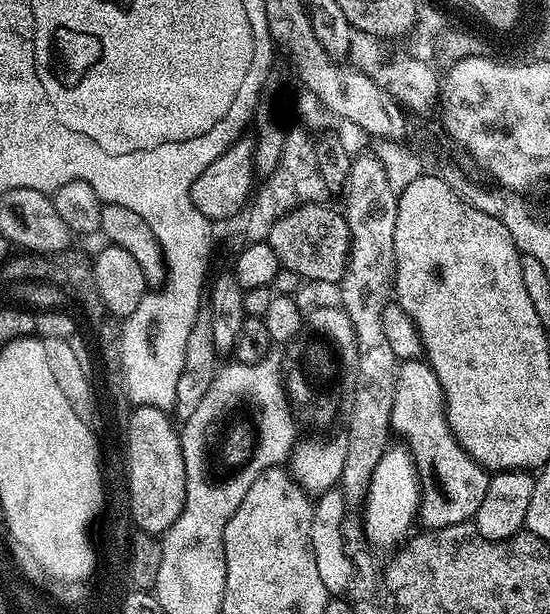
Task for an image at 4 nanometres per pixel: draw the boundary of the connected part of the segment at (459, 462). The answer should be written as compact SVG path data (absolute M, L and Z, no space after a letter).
M411 359L399 364L390 428L406 440L405 448L414 456L422 486L422 501L418 504L421 524L428 529L439 529L473 519L484 499L484 491L488 491L491 474L467 455L450 430L442 384L426 360Z

